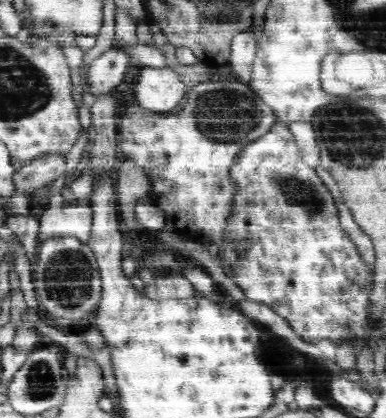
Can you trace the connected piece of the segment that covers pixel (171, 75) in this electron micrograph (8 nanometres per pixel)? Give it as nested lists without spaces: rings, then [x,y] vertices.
[[[144,66],[143,71],[139,73],[139,80],[136,83],[135,97],[137,103],[149,112],[166,113],[177,107],[181,103],[181,99],[185,97],[186,86],[180,81],[180,76],[167,68],[151,68]]]

